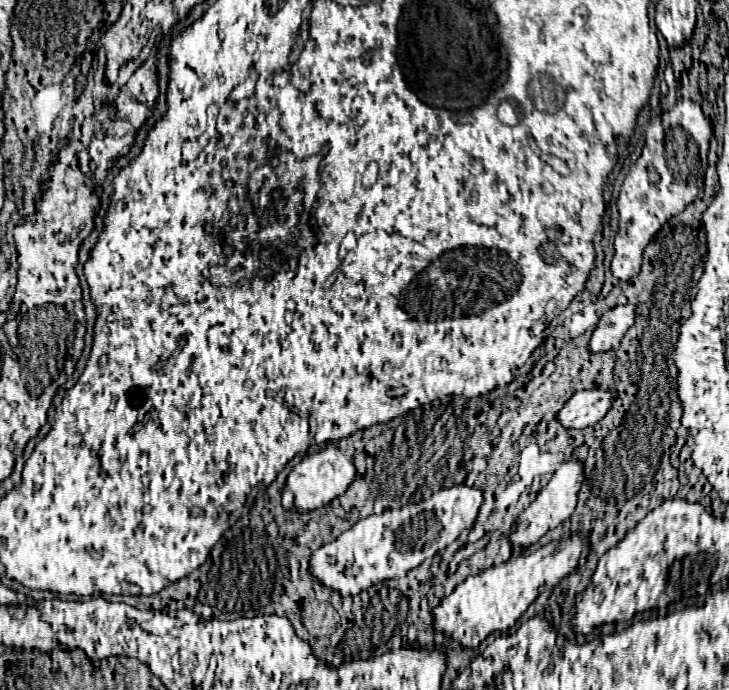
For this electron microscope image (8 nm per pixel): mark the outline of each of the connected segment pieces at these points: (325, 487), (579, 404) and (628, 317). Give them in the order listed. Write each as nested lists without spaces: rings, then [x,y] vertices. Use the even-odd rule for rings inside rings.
[[[329,444],[321,452],[305,456],[291,470],[291,474],[287,476],[287,482],[285,482],[285,490],[293,492],[293,496],[295,496],[293,498],[293,510],[299,512],[299,514],[305,514],[309,510],[327,506],[333,498],[341,496],[349,488],[349,484],[353,482],[353,478],[355,478],[355,466],[353,466],[353,462],[347,460],[345,454],[335,444]]]
[[[583,390],[575,392],[565,406],[557,412],[563,428],[587,428],[597,424],[611,408],[611,392],[605,390]]]
[[[625,304],[625,306],[615,306],[609,312],[605,312],[589,340],[589,350],[599,354],[599,352],[609,352],[615,350],[617,344],[621,342],[623,334],[627,328],[635,322],[635,306]]]

